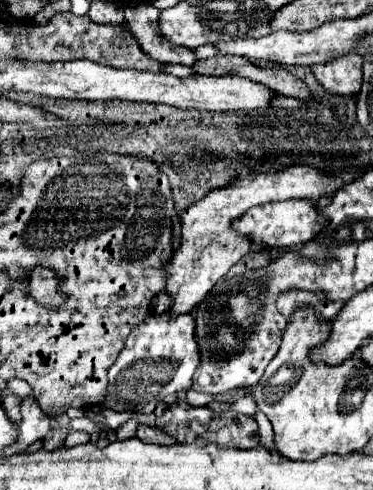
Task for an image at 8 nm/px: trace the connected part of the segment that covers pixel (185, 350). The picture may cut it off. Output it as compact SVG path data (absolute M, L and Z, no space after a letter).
M169 313L149 315L131 331L117 363L109 369L109 387L103 405L113 411L153 413L155 405L167 395L191 389L193 373L199 363L201 355L195 341L195 317L191 313L177 317L171 317Z

